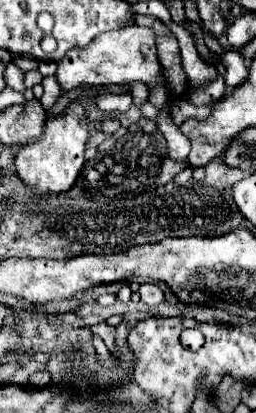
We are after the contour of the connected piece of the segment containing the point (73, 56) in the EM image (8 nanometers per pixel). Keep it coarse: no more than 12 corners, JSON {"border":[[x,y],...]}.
{"border":[[129,25],[71,49],[61,89],[141,81],[161,109],[159,33]]}

